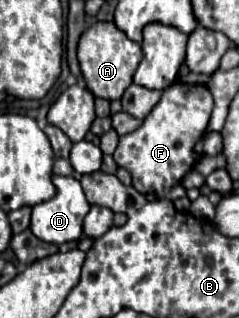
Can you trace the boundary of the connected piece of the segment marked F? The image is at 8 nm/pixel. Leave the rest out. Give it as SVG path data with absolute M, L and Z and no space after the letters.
M174 82L164 90L162 100L152 108L144 124L126 136L120 136L114 160L132 174L132 186L138 192L160 196L182 182L186 172L190 172L200 160L194 146L206 134L212 106L212 96L202 84Z

